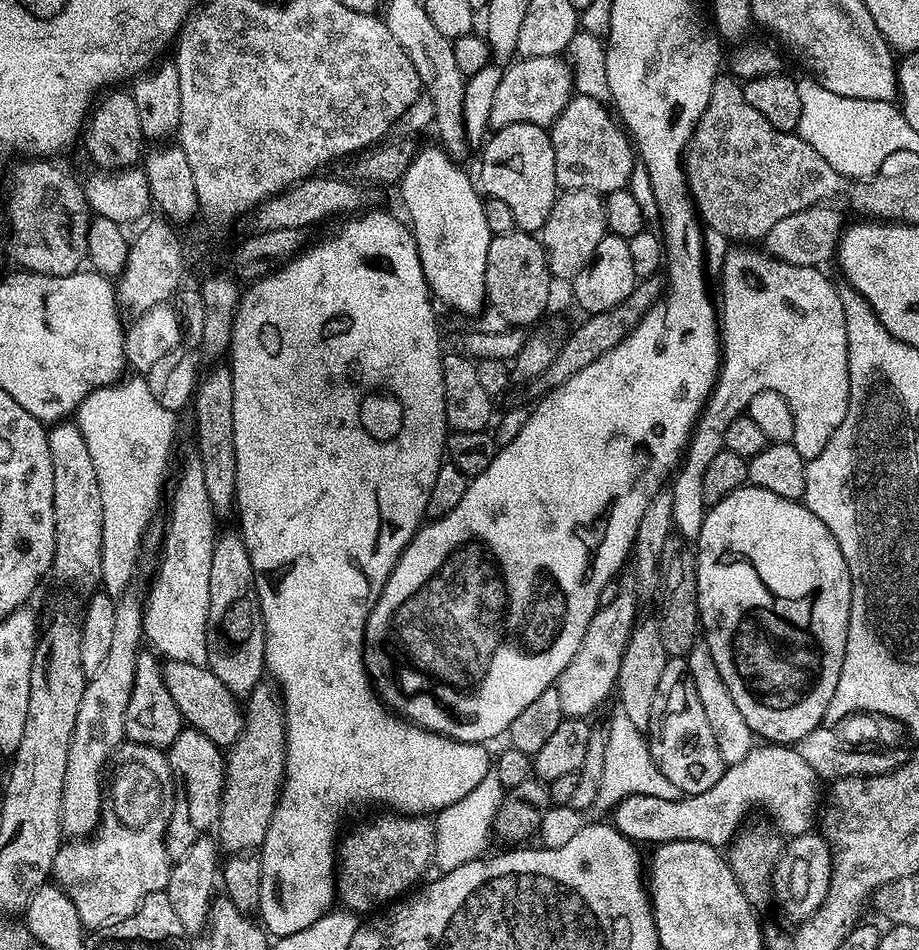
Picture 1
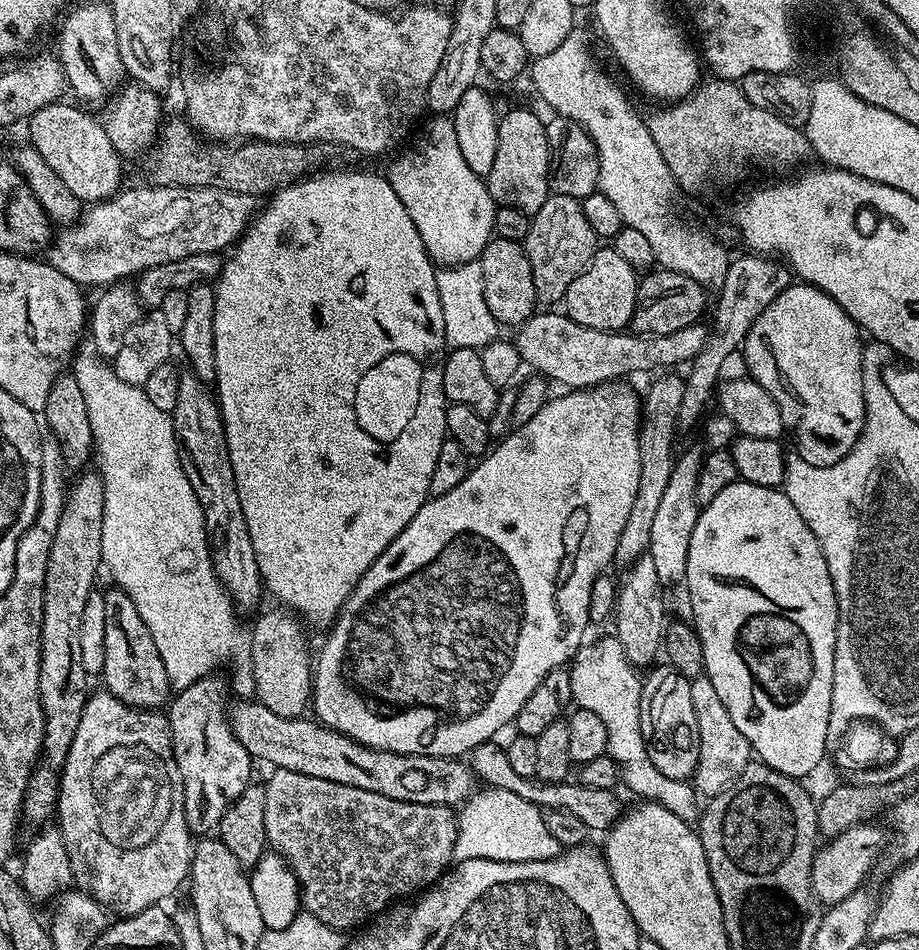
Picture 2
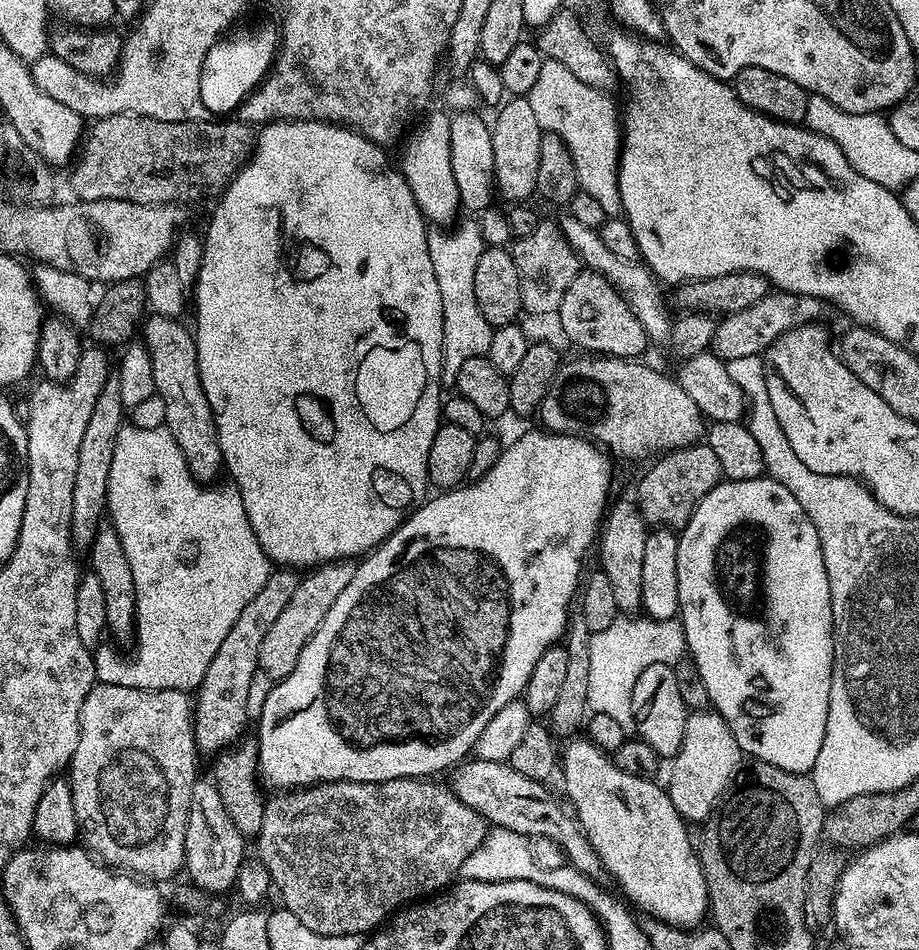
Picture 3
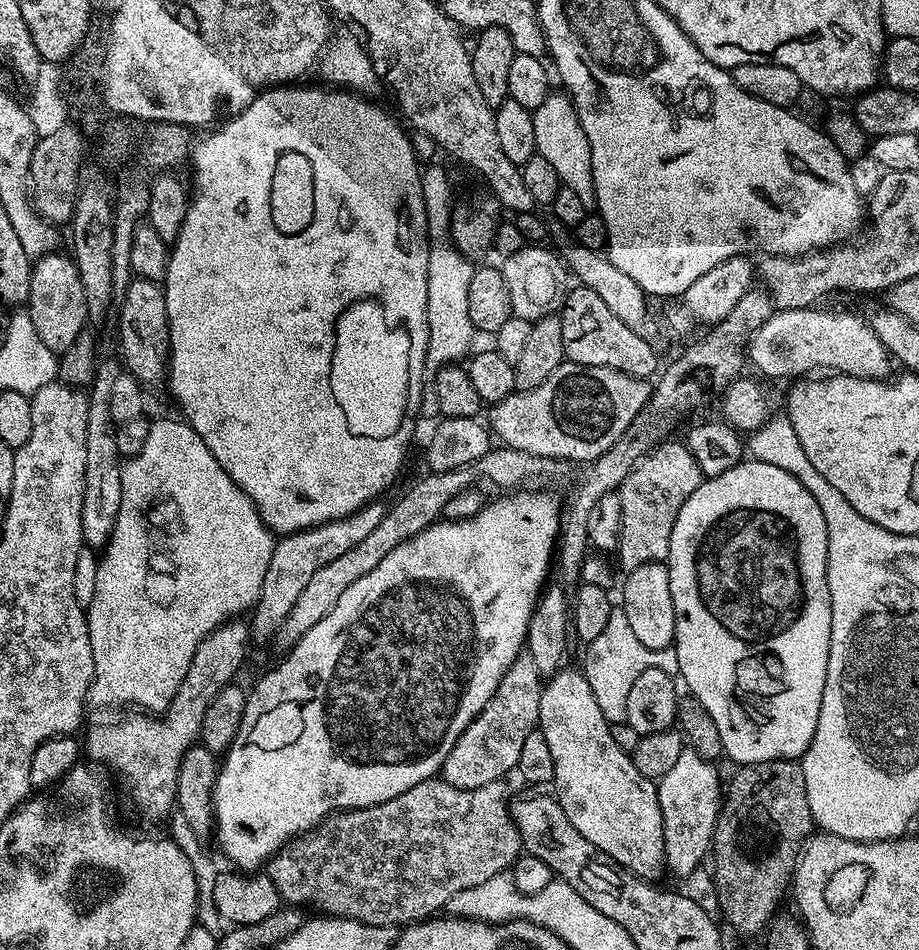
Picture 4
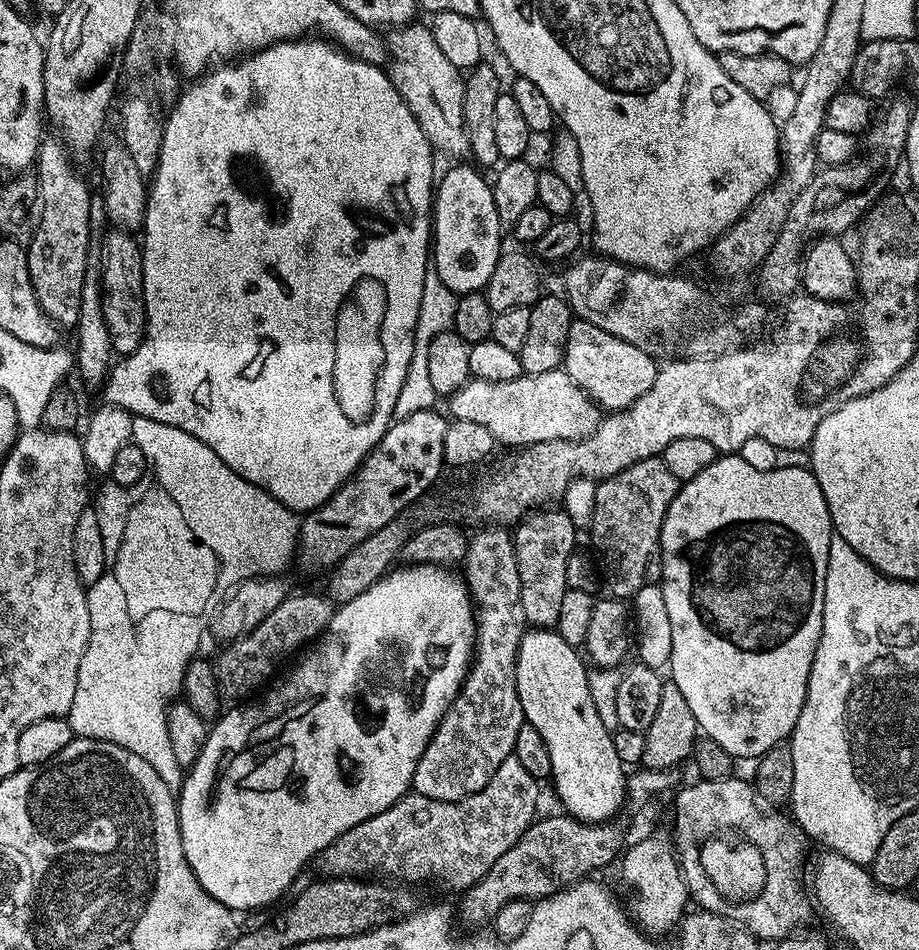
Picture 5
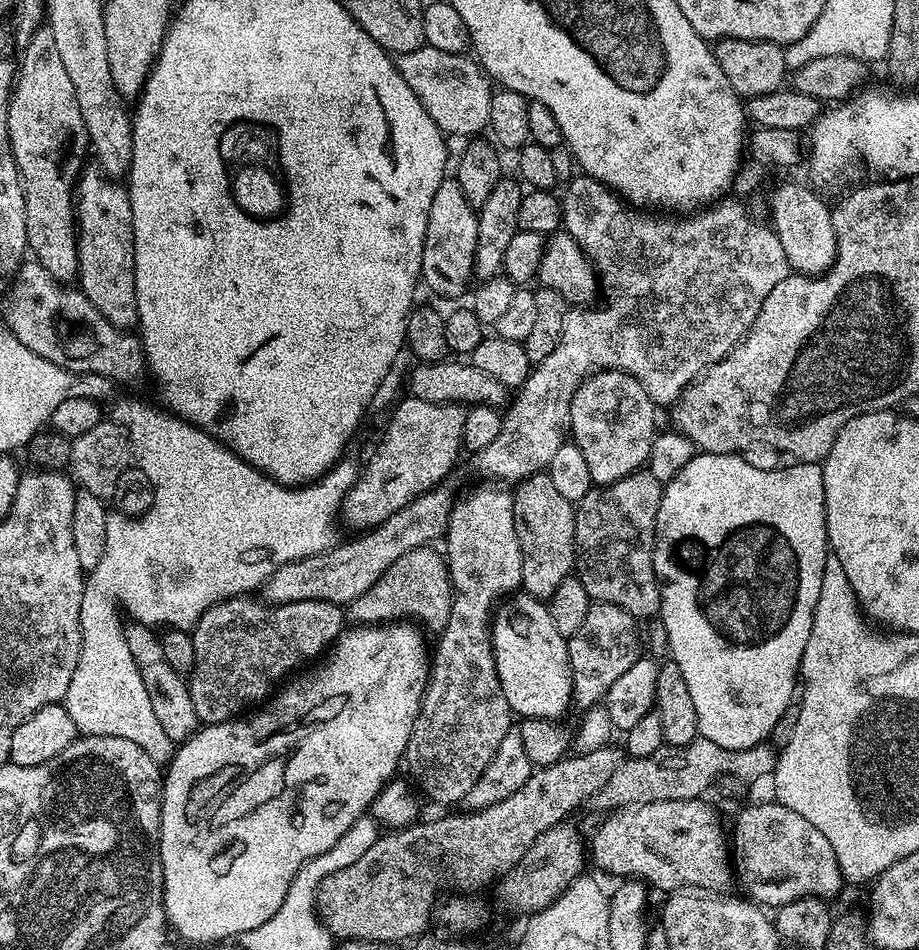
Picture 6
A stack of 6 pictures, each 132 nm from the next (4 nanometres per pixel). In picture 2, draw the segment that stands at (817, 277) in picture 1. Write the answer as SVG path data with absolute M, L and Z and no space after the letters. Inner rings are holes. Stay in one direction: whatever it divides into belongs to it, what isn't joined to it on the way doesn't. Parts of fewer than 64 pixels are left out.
M792 282L782 290L749 328L743 340L742 351L747 375L762 386L778 402L782 410L785 429L796 439L795 455L801 456L810 466L834 466L858 442L864 429L864 349L860 344L861 329L848 317L846 310L822 290L812 284ZM688 448L675 457L669 486L662 493L658 511L654 514L653 529L650 530L650 546L646 555L654 558L661 584L671 586L680 584L686 574L686 558L690 558L690 538L694 535L694 526L700 517L701 505L696 497L698 474L704 465L705 449Z

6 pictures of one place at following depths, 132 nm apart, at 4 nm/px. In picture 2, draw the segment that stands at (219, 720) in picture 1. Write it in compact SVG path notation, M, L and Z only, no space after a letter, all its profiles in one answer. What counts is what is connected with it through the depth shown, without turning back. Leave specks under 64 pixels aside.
M240 698L235 702L237 704L233 703L228 713L228 723L232 725L234 738L238 738L238 742L242 742L242 746L246 746L248 753L257 761L265 760L266 763L272 764L273 769L294 770L298 774L306 774L330 782L342 782L342 786L358 786L358 790L370 790L374 794L383 794L385 798L394 798L398 802L414 802L422 806L446 806L447 808L460 806L477 791L478 777L463 759L426 754L398 754L377 748L367 748L365 744L354 742L348 736L324 727L315 719L278 718L274 710L266 710L266 706L262 706L255 698Z

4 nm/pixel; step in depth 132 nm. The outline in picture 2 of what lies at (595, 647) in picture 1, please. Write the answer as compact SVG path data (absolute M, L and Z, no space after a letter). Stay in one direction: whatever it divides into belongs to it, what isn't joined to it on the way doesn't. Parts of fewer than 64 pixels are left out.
M675 372L659 373L656 379L650 386L648 394L644 396L642 402L642 421L638 432L637 440L639 442L639 486L638 494L635 495L633 509L630 510L630 518L626 518L626 527L622 529L622 538L618 538L618 550L614 561L615 567L620 567L620 570L626 570L638 557L647 553L650 546L650 530L653 529L654 514L658 511L658 506L662 499L662 493L669 486L670 474L673 472L675 464L676 450L674 446L674 434L678 432L677 414L678 408L682 402L684 395L684 378L681 375L674 374Z

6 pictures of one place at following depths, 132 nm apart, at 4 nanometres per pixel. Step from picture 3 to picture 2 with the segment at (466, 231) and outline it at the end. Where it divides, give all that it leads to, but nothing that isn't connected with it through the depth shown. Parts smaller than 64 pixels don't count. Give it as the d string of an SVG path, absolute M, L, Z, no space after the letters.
M478 260L462 263L462 265L439 267L436 281L439 301L442 302L444 340L449 349L479 350L499 337L500 325L490 314L486 304L485 284Z

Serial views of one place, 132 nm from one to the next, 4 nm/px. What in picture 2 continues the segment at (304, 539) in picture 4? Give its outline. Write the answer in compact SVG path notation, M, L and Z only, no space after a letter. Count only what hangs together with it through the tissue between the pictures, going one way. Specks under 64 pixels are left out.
M216 674L204 676L198 682L179 689L166 708L174 758L182 774L186 826L189 832L200 838L219 829L222 814L226 814L228 807L254 780L254 757L242 742L238 742L238 738L234 738L232 725L228 723L229 685L225 681L223 684L218 677Z

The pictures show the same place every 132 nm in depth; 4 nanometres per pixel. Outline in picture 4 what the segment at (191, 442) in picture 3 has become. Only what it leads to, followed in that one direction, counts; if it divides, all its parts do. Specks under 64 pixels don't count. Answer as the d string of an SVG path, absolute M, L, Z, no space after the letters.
M134 278L125 296L119 301L120 352L123 367L131 372L141 385L148 386L151 380L165 379L168 371L168 319L164 289L155 280Z

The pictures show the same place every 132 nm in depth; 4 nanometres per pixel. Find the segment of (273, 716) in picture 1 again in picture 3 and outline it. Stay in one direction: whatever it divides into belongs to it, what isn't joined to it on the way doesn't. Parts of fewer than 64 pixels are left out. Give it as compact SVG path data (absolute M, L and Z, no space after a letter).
M351 559L334 560L327 564L313 567L307 574L300 576L298 590L290 597L290 602L282 609L282 614L266 630L266 638L262 638L262 650L258 650L259 671L269 676L269 681L285 680L298 666L298 654L310 642L310 638L322 626L322 618L334 606L334 598L346 590L350 578L354 578L356 564Z

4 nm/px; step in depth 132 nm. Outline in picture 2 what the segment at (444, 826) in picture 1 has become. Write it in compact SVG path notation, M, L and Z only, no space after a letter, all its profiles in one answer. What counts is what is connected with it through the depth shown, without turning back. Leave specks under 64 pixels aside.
M488 786L483 790L469 796L459 809L456 822L456 841L452 851L453 857L457 861L482 858L483 860L501 860L502 862L534 862L535 860L549 860L560 855L561 844L557 838L551 836L551 832L547 828L545 813L540 806L531 804L525 798L511 793L508 787Z

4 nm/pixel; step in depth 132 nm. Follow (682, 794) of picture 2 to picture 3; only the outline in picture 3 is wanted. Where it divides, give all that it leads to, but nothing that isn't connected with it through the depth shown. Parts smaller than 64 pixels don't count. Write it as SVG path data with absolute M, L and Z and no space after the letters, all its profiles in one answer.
M621 614L606 630L598 630L588 637L590 642L590 682L586 698L592 712L607 714L615 718L625 734L635 733L634 722L634 685L638 683L638 674L646 666L655 664L677 665L687 653L688 643L684 627L679 619L654 620L641 618L636 614Z

